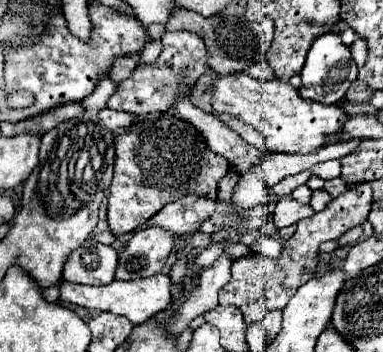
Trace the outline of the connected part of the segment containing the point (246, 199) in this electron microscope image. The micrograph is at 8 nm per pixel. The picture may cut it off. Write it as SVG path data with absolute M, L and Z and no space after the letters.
M251 167L247 173L241 175L241 181L237 183L231 201L243 209L267 203L267 185L259 167Z

